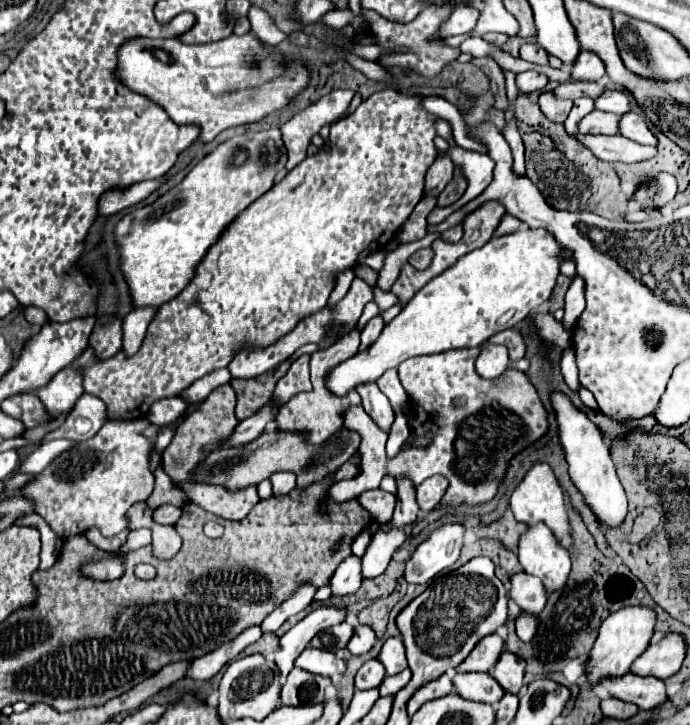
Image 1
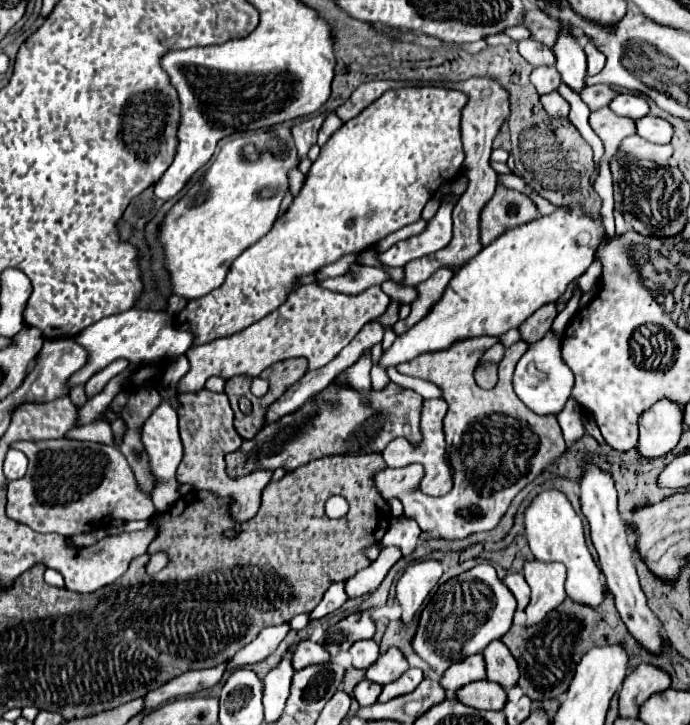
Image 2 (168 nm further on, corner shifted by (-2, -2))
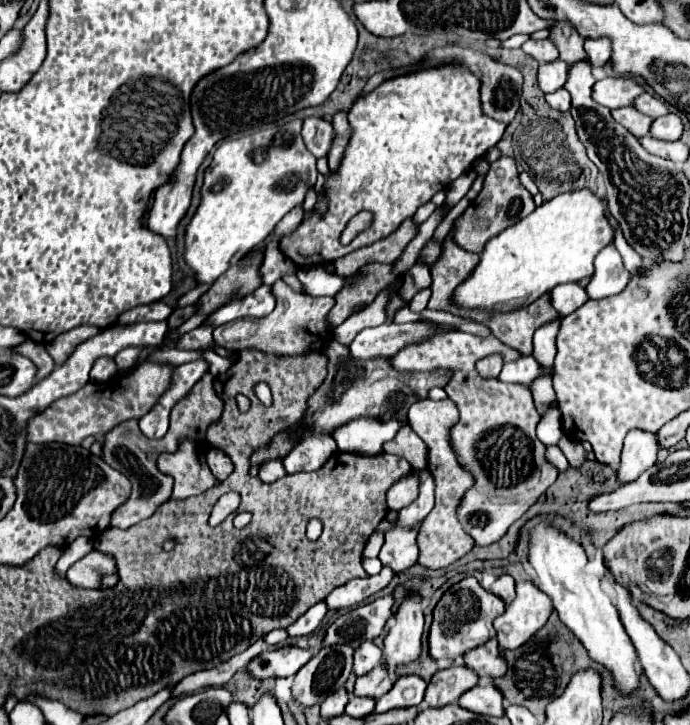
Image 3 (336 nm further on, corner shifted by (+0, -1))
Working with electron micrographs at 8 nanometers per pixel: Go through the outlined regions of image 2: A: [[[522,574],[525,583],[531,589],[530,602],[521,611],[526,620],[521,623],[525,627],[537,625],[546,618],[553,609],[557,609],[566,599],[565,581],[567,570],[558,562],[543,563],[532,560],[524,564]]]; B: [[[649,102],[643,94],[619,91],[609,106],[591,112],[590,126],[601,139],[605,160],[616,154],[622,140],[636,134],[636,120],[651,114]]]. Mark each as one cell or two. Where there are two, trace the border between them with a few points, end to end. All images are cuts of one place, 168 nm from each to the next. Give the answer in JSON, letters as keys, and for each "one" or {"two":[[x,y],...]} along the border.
{"A":"one","B":{"two":[[608,106],[621,116],[627,116],[635,120]]}}

